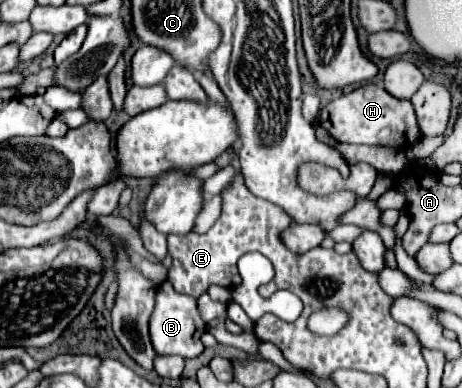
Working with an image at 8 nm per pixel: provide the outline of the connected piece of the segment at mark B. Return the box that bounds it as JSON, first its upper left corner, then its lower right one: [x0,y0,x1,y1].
[150,281,204,357]

